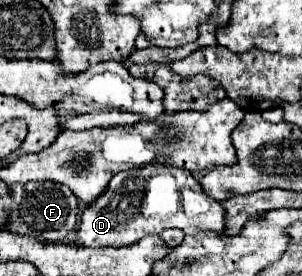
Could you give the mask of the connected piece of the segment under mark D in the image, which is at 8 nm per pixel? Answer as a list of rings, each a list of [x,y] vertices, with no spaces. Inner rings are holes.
[[[147,165],[139,169],[129,169],[113,175],[107,189],[81,213],[81,223],[77,227],[73,245],[79,247],[127,247],[135,241],[139,241],[145,235],[159,235],[165,229],[181,229],[185,235],[195,233],[223,233],[225,229],[225,209],[219,201],[209,197],[199,181],[187,171],[179,167],[169,165]]]

